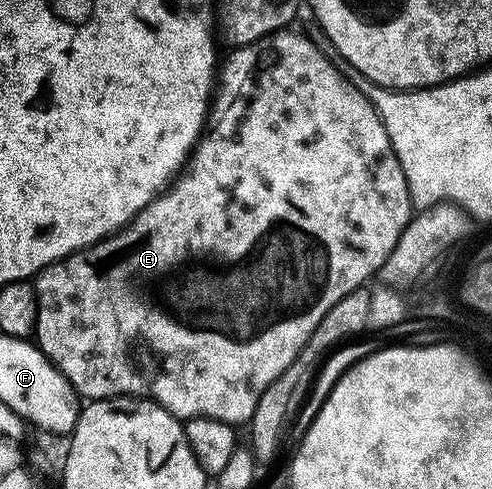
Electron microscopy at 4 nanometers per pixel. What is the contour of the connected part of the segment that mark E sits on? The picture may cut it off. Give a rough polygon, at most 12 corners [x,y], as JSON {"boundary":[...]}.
{"boundary":[[278,30],[124,228],[35,277],[90,401],[123,340],[248,425],[413,219],[377,107]]}

